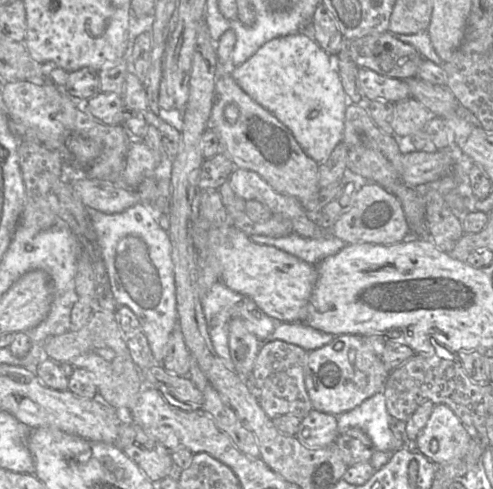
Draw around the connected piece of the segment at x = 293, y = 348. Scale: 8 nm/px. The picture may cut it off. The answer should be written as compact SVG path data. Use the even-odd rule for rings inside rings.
M281 340L261 342L252 374L261 394L259 404L271 418L284 414L303 419L313 406L305 386L305 364L307 352L301 347Z

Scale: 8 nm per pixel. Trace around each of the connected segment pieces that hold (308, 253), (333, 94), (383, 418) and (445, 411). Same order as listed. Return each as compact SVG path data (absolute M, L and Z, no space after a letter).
M330 231L321 238L306 238L291 234L278 238L252 235L250 239L257 244L273 246L312 265L317 265L323 259L335 255L346 245Z
M300 31L294 34L290 34L284 37L278 37L272 39L261 46L258 51L249 58L243 64L233 68L231 71L231 76L236 81L236 83L243 89L243 91L249 95L251 99L253 99L256 103L261 105L263 108L272 113L279 121L282 122L292 133L297 143L300 145L302 150L306 155L311 157L317 163L322 163L327 160L330 154L333 152L335 147L343 141L344 128L345 128L345 112L347 105L349 104L349 100L344 91L341 78L337 68L335 67L335 56L330 56L326 53L313 39L307 31Z
M384 391L363 401L354 409L337 416L338 434L351 427L362 429L372 440L375 452L369 462L375 470L385 465L395 450L404 446L397 440L389 427L389 413Z
M436 404L414 443L436 464L460 459L467 453L473 432L444 404Z

